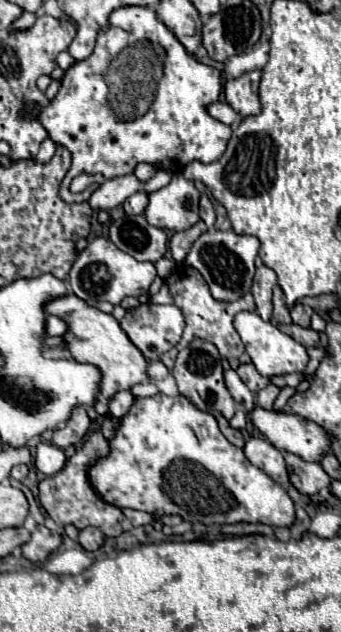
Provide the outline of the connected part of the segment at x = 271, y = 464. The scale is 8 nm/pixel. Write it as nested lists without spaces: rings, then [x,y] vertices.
[[[251,437],[245,441],[245,447],[243,447],[247,459],[263,469],[273,481],[277,481],[279,485],[287,487],[289,485],[289,477],[287,477],[287,465],[285,465],[285,459],[283,459],[283,453],[277,451],[267,439],[261,439],[261,437]]]

